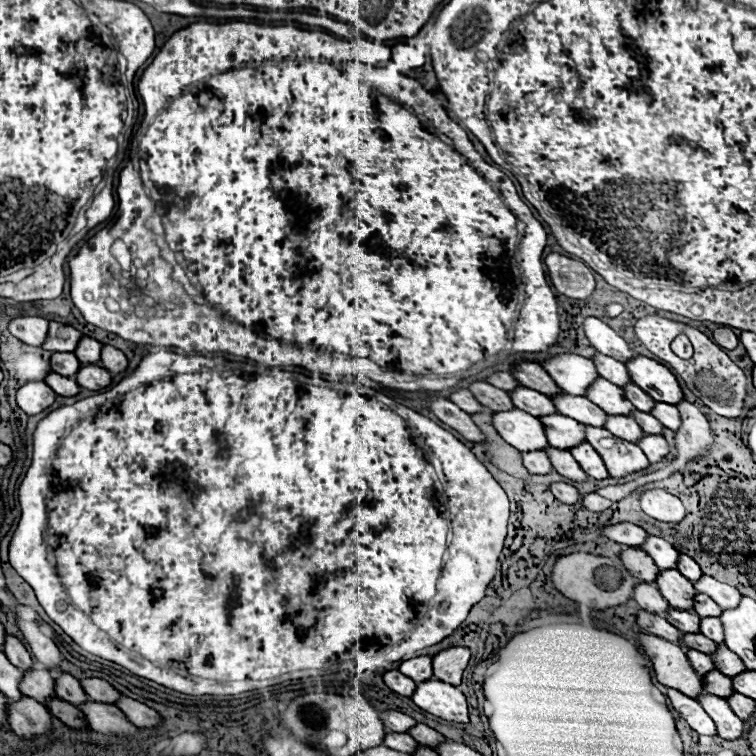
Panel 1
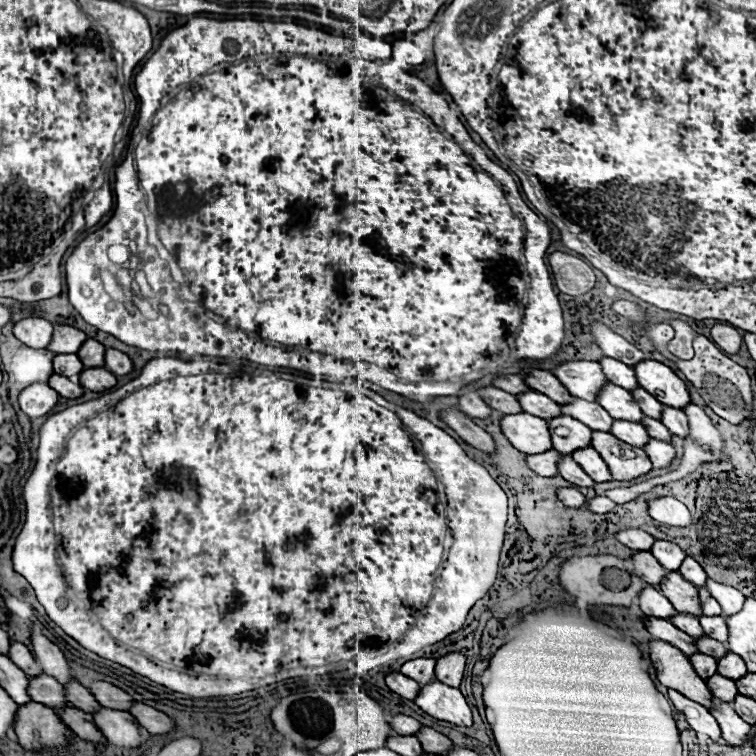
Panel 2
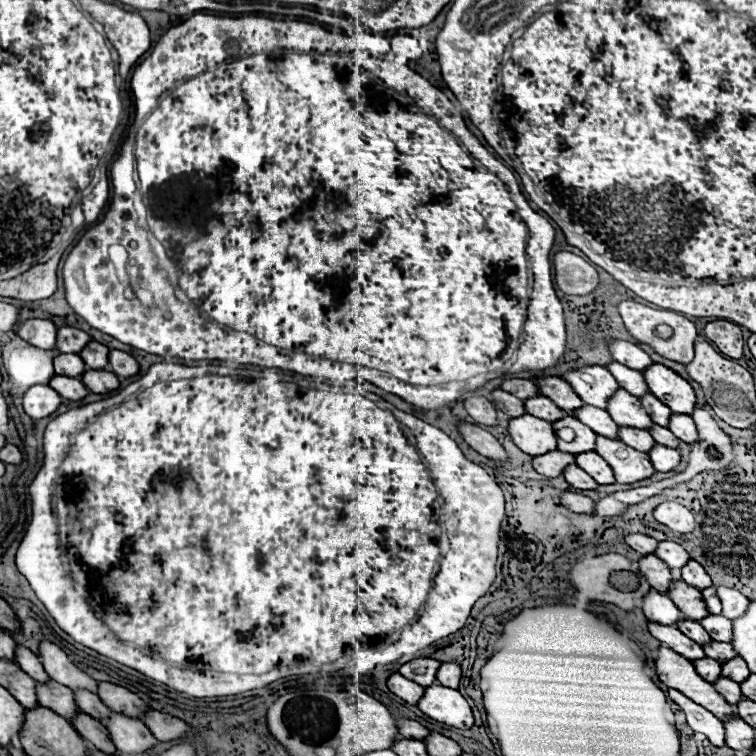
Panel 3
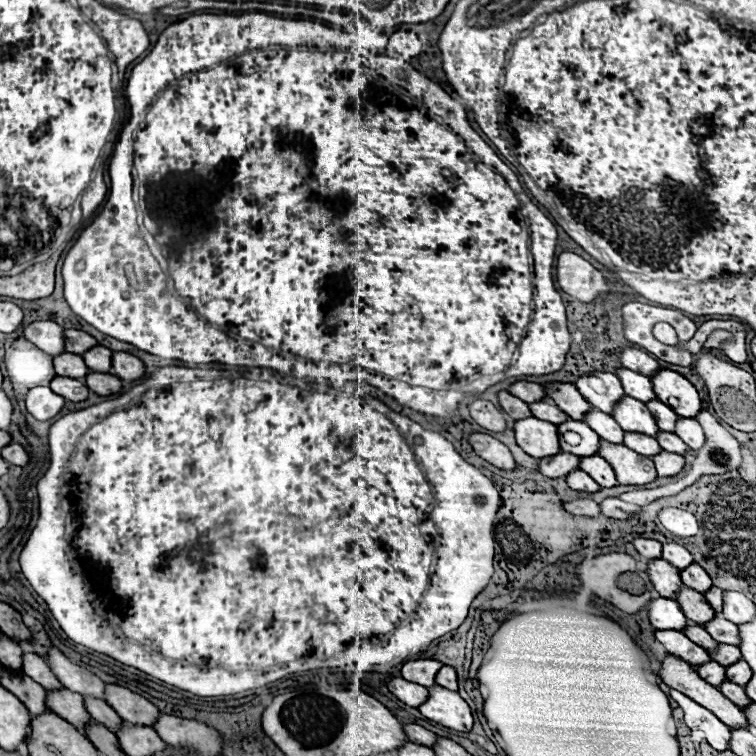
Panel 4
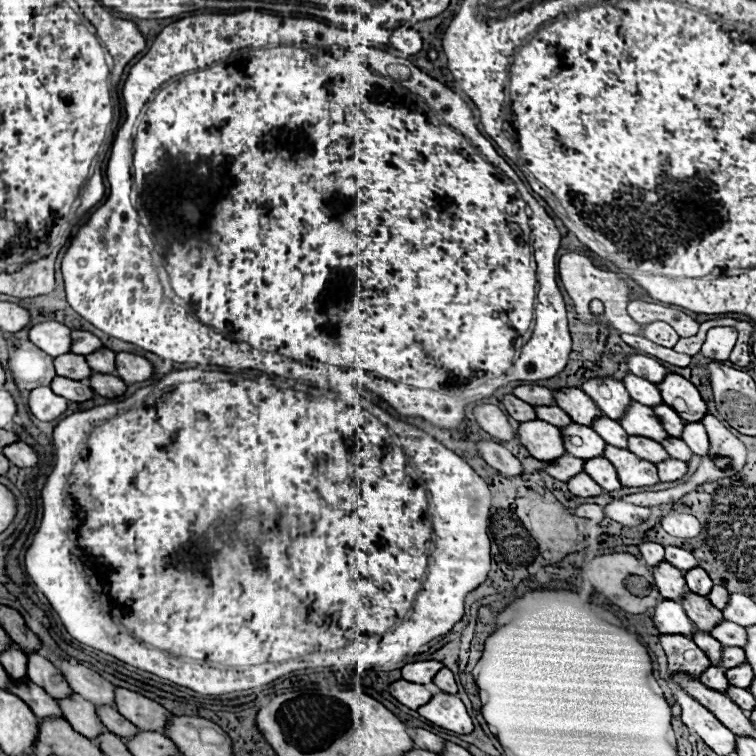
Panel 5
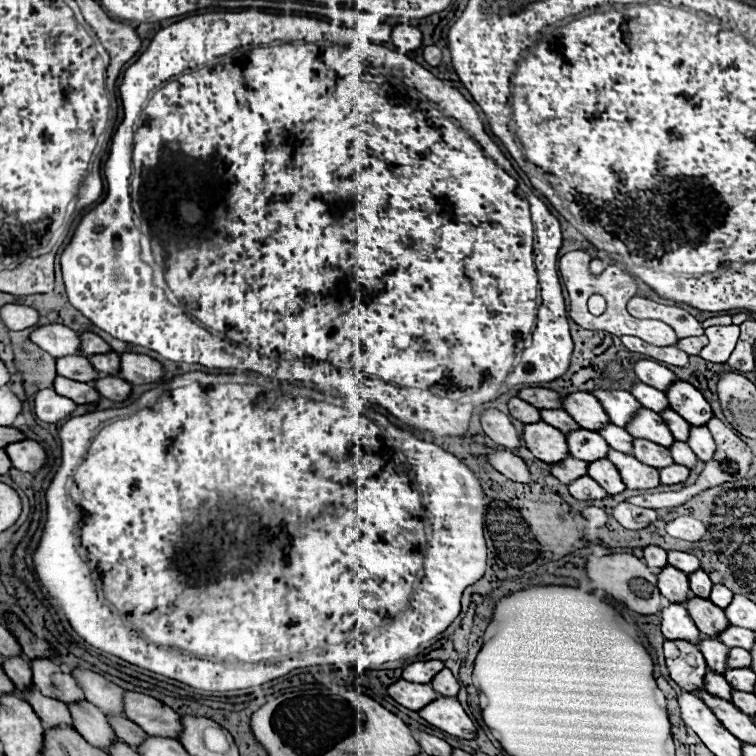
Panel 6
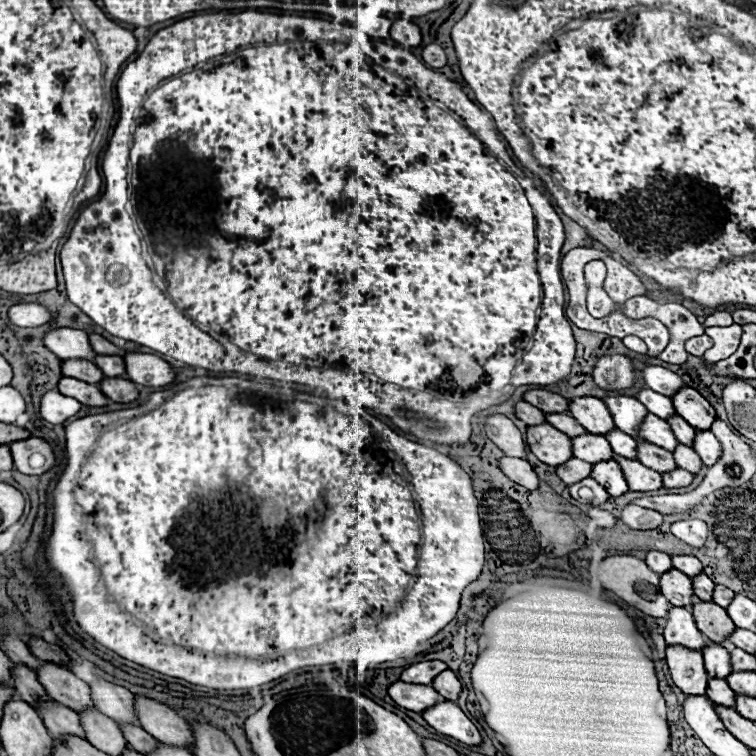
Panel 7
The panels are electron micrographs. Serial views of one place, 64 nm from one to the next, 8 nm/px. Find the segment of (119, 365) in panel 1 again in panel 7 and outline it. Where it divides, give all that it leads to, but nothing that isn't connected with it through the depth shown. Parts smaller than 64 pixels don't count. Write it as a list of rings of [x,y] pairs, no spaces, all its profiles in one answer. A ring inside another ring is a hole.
[[[132,352],[124,356],[126,360],[126,374],[124,378],[142,384],[142,386],[168,386],[176,380],[174,368],[154,354],[140,354]]]

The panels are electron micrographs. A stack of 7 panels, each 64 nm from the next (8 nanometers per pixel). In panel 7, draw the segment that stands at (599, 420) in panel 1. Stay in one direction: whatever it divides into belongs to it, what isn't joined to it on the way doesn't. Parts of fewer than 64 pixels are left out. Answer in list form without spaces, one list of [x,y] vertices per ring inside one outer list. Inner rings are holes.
[[[612,430],[606,438],[608,438],[614,454],[618,454],[622,458],[628,458],[628,460],[636,460],[638,458],[638,450],[636,450],[638,442],[634,438],[630,438],[628,434],[624,434],[620,430]]]

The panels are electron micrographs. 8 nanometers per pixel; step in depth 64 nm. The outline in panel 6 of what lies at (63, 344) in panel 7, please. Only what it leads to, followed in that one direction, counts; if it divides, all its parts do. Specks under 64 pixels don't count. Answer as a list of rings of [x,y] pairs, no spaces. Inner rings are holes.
[[[62,324],[40,326],[38,330],[32,332],[30,340],[36,342],[42,350],[52,354],[54,358],[82,354],[80,352],[80,344],[82,344],[80,334],[68,326],[62,326]]]

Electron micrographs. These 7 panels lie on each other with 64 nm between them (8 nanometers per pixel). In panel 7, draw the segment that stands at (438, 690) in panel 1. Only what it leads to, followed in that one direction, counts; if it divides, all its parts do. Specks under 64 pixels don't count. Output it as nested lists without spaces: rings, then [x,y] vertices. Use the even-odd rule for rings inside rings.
[[[448,700],[440,702],[440,704],[432,706],[430,710],[426,710],[422,716],[438,734],[450,736],[468,746],[482,744],[482,736],[480,736],[478,728],[472,724],[470,718],[466,718],[466,714],[454,702],[448,702]]]

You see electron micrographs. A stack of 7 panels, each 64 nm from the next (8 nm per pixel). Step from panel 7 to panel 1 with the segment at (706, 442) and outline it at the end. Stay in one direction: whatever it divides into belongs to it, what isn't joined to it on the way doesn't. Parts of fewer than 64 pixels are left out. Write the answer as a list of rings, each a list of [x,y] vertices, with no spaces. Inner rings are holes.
[[[656,402],[654,410],[652,410],[652,416],[656,416],[666,428],[670,430],[678,430],[682,426],[682,420],[680,420],[680,412],[676,406],[672,404],[666,404],[666,402]]]

